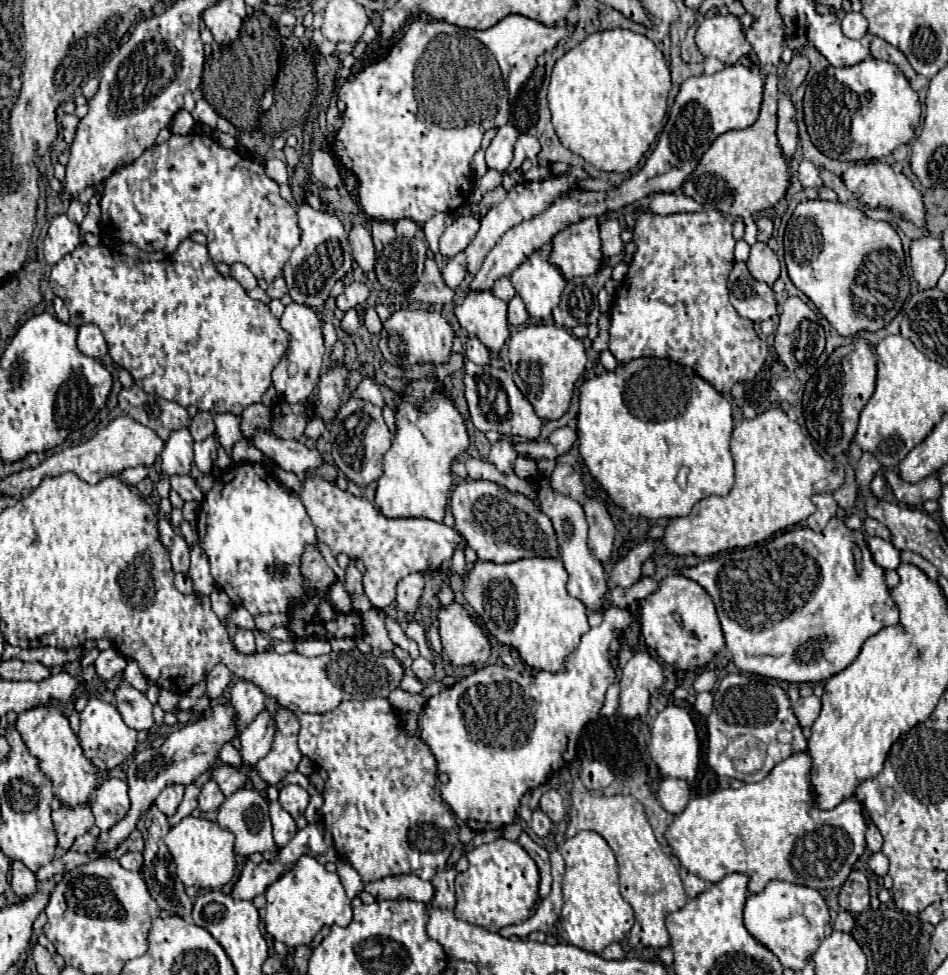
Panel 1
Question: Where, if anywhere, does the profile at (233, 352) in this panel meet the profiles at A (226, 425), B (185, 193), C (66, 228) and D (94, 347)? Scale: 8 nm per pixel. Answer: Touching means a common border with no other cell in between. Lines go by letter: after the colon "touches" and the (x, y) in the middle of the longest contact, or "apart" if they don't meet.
A: touches (228, 412)
B: touches (178, 245)
C: touches (67, 254)
D: touches (100, 330)

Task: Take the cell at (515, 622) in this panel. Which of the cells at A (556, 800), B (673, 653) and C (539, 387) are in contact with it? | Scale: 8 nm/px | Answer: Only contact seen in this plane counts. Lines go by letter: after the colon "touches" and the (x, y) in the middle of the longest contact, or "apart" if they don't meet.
A: apart
B: apart
C: apart

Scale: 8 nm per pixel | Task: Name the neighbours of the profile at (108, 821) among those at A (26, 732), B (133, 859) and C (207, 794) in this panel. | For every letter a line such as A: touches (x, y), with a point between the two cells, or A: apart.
A: touches (95, 790)
B: apart
C: apart

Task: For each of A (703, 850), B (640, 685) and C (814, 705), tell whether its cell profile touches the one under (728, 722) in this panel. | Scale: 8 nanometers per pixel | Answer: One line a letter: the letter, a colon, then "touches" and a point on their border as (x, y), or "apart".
A: touches (774, 766)
B: apart
C: touches (796, 716)

